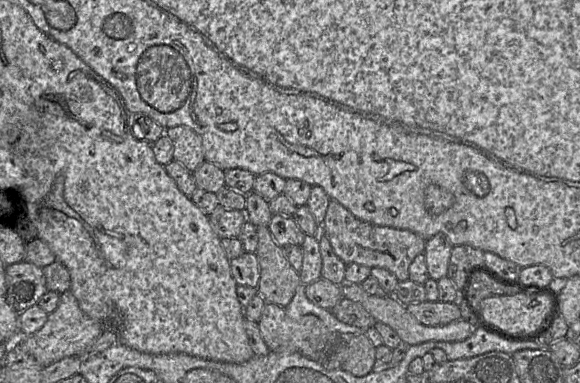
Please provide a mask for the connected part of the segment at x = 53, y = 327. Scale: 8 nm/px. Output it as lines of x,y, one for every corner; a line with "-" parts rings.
70,290
60,294
60,302
56,310
49,314
44,326
22,341
26,350
43,367
67,357
78,357
101,336
103,330
98,320
88,317
79,307
78,301

